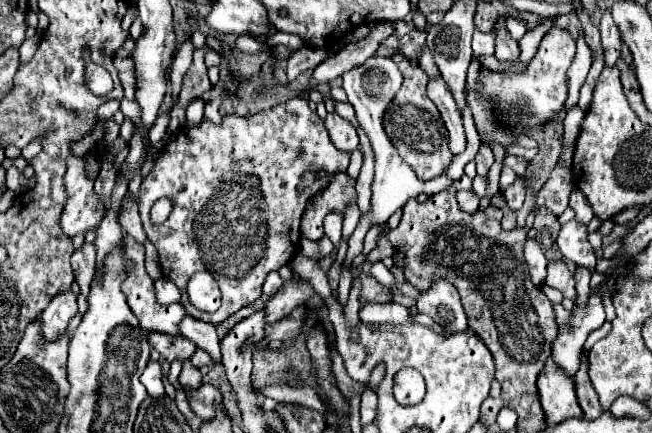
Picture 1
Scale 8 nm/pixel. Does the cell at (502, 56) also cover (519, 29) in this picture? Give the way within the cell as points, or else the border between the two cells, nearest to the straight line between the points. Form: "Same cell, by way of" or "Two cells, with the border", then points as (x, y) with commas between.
Two cells, with the border (506, 19), (505, 28), (507, 29), (509, 36), (511, 36), (513, 40), (518, 41)

